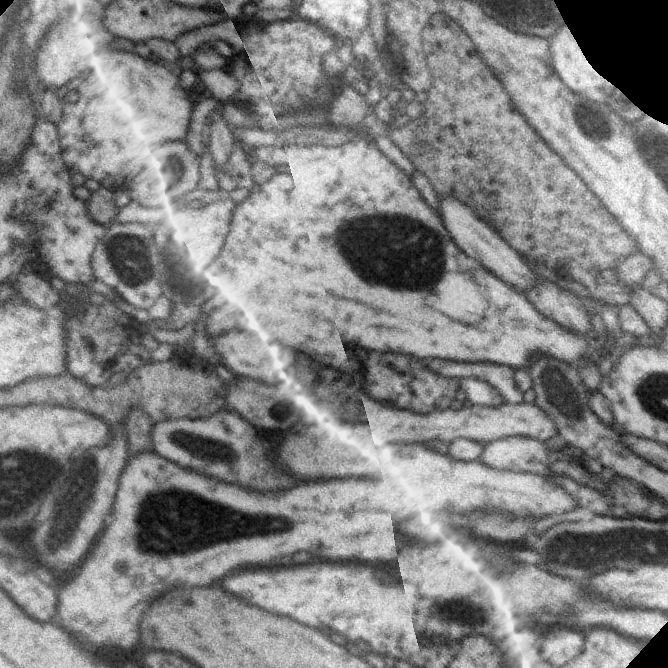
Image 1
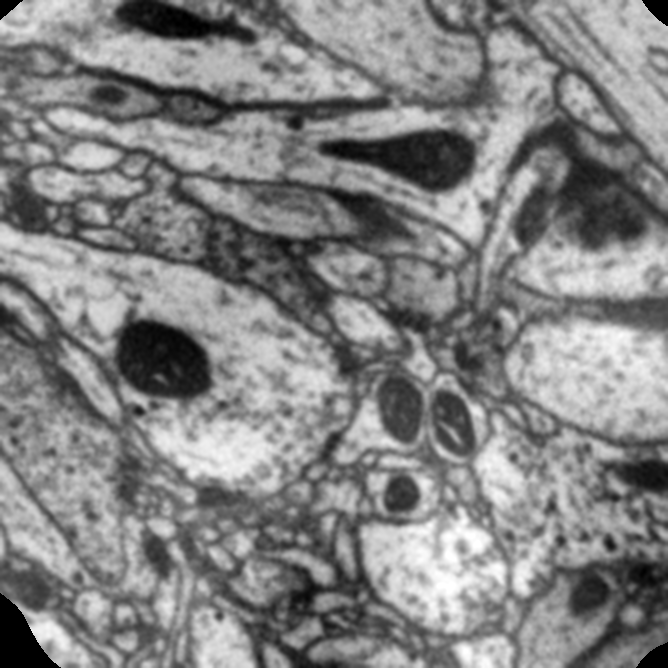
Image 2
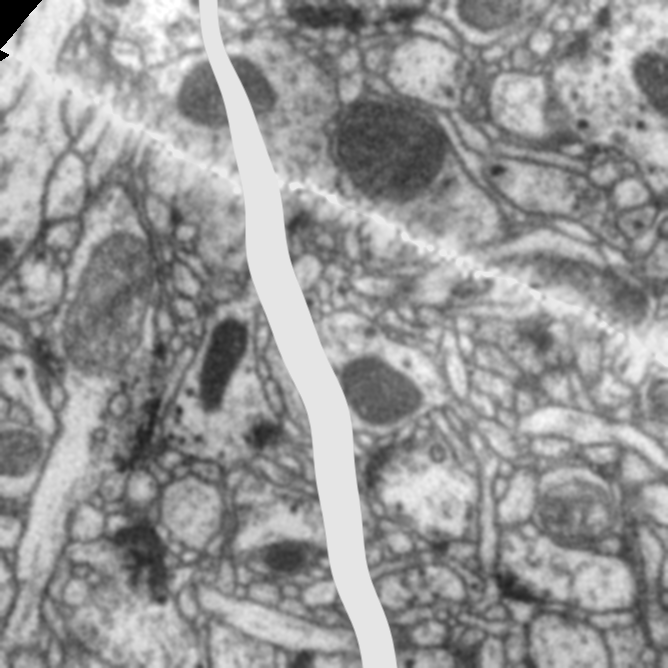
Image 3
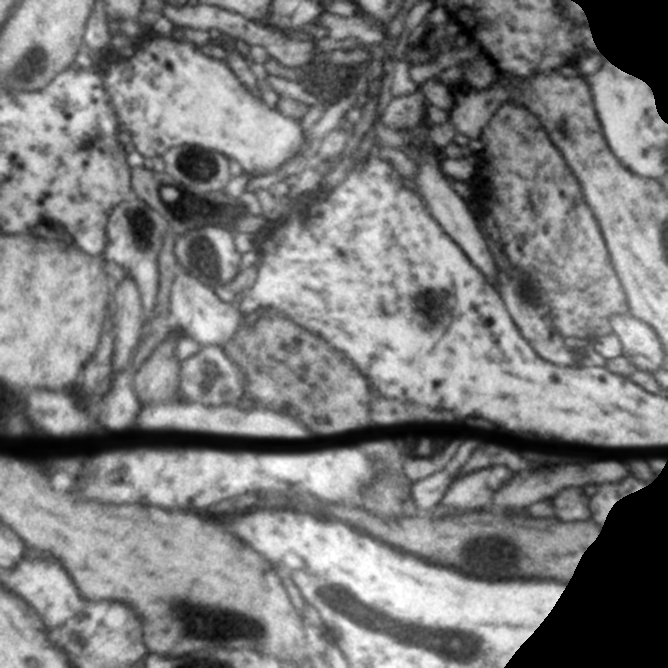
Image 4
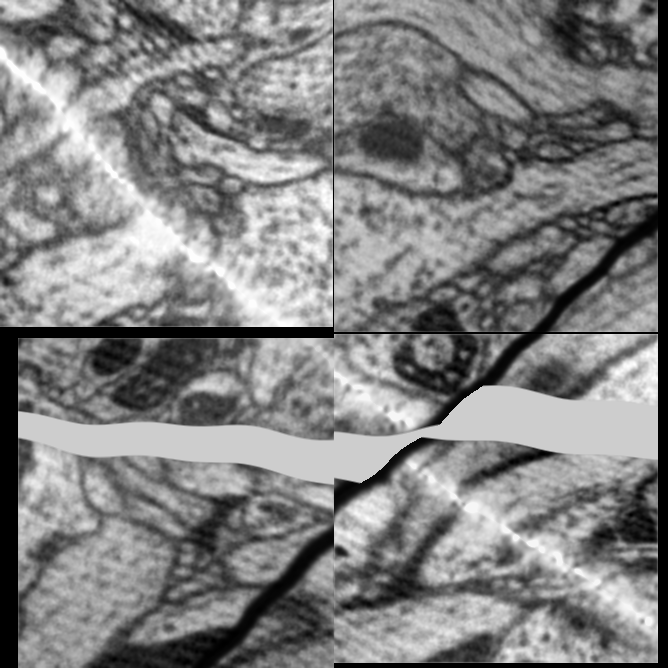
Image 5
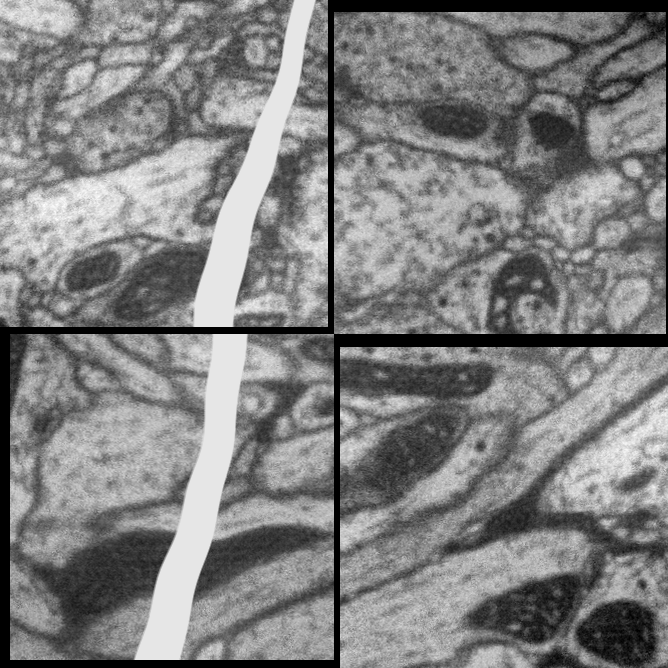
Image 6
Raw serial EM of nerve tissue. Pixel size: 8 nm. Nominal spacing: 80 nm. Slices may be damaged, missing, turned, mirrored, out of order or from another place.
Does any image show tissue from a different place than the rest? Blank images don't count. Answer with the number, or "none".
3

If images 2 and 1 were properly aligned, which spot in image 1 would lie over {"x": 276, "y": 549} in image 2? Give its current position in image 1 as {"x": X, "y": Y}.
{"x": 278, "y": 79}

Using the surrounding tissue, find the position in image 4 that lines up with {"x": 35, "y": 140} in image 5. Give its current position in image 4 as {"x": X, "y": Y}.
{"x": 275, "y": 21}

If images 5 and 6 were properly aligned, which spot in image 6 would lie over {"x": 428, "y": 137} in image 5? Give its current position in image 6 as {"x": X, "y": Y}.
{"x": 492, "y": 115}

